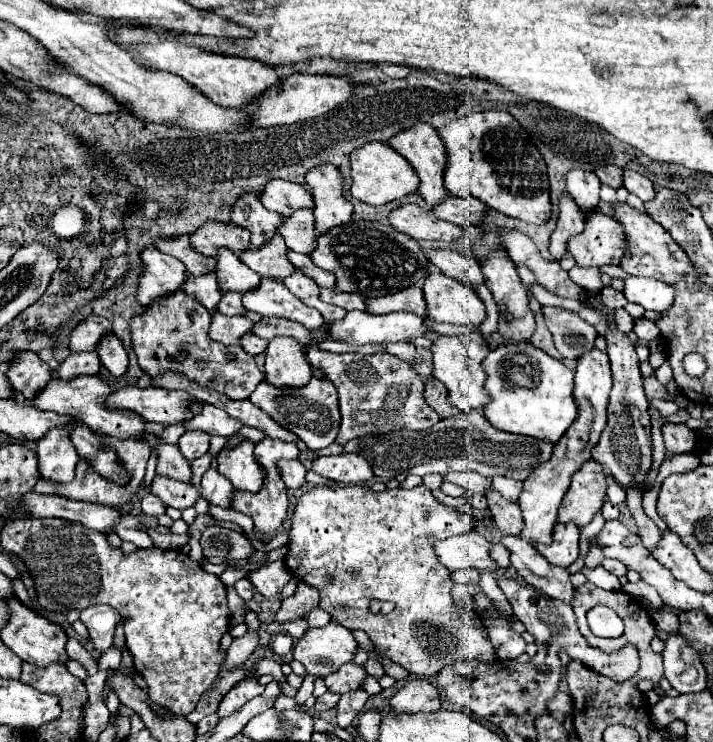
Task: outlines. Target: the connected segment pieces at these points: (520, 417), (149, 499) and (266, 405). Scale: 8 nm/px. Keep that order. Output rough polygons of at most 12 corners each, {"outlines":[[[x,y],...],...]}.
{"outlines":[[[529,343],[485,359],[487,421],[557,443],[575,371]],[[153,493],[141,501],[147,515],[165,513],[165,505]],[[261,381],[249,401],[309,449],[339,431],[335,385]]]}

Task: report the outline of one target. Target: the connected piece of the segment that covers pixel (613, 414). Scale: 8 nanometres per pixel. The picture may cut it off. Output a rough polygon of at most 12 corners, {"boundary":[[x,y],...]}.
{"boundary":[[605,335],[613,389],[593,459],[621,487],[651,467],[651,419],[635,345]]}

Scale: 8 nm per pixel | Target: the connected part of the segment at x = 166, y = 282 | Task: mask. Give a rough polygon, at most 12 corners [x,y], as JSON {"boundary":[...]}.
{"boundary":[[155,247],[139,257],[143,271],[135,297],[147,307],[181,289],[185,267]]}

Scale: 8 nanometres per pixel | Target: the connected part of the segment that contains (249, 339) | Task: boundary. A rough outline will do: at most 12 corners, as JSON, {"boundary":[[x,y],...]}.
{"boundary":[[253,333],[243,335],[241,347],[249,355],[259,355],[269,341]]}

